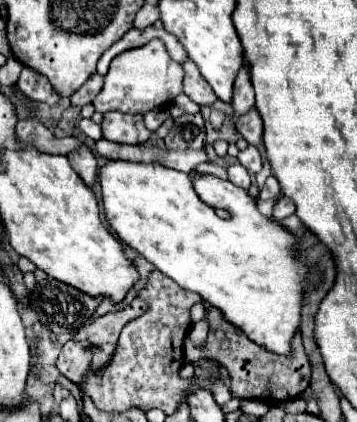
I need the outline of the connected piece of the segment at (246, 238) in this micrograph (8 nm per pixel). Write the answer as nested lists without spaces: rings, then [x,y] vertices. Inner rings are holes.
[[[123,159],[107,161],[99,169],[99,183],[105,219],[123,243],[137,249],[179,287],[197,291],[203,301],[221,309],[225,319],[247,333],[251,341],[267,347],[273,353],[289,353],[291,337],[301,323],[301,295],[307,289],[311,267],[295,259],[295,253],[291,251],[295,237],[285,231],[275,219],[265,219],[257,209],[256,199],[248,195],[247,190],[238,187],[237,197],[237,185],[233,185],[229,179],[201,173],[191,173],[189,177],[187,173],[169,169],[161,163],[135,163]],[[209,205],[227,209],[231,217],[217,217],[215,209],[211,209]]]

